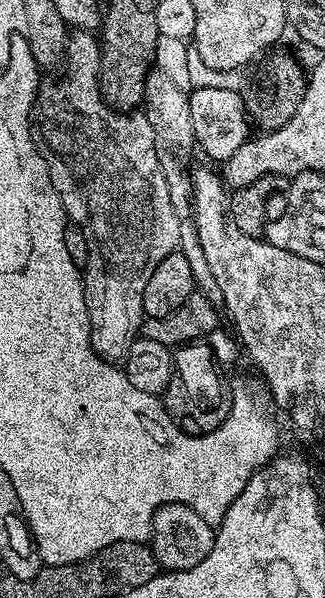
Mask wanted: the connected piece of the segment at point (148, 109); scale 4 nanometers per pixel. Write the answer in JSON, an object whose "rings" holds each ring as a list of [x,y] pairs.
{"rings":[[[155,68],[148,71],[144,79],[144,100],[142,113],[150,120],[150,128],[154,132],[154,144],[158,164],[162,164],[162,176],[166,176],[166,184],[170,188],[170,204],[174,204],[174,212],[180,221],[179,253],[186,256],[190,264],[190,272],[194,272],[196,290],[204,294],[216,307],[223,307],[222,288],[218,288],[218,280],[214,280],[214,272],[210,272],[210,264],[202,253],[202,244],[198,240],[196,222],[192,219],[192,153],[197,153],[194,126],[190,124],[189,91],[178,88],[170,76]]]}

